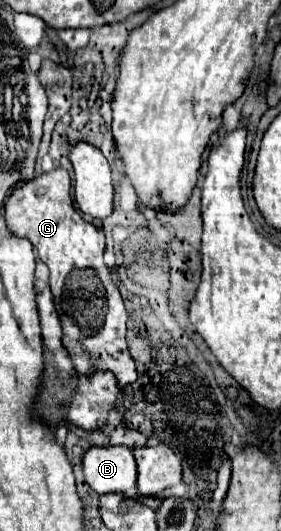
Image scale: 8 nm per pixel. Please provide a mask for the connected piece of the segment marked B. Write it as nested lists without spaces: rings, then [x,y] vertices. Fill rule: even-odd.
[[[126,445],[90,447],[82,457],[86,483],[98,493],[134,493],[136,465],[132,449]]]

